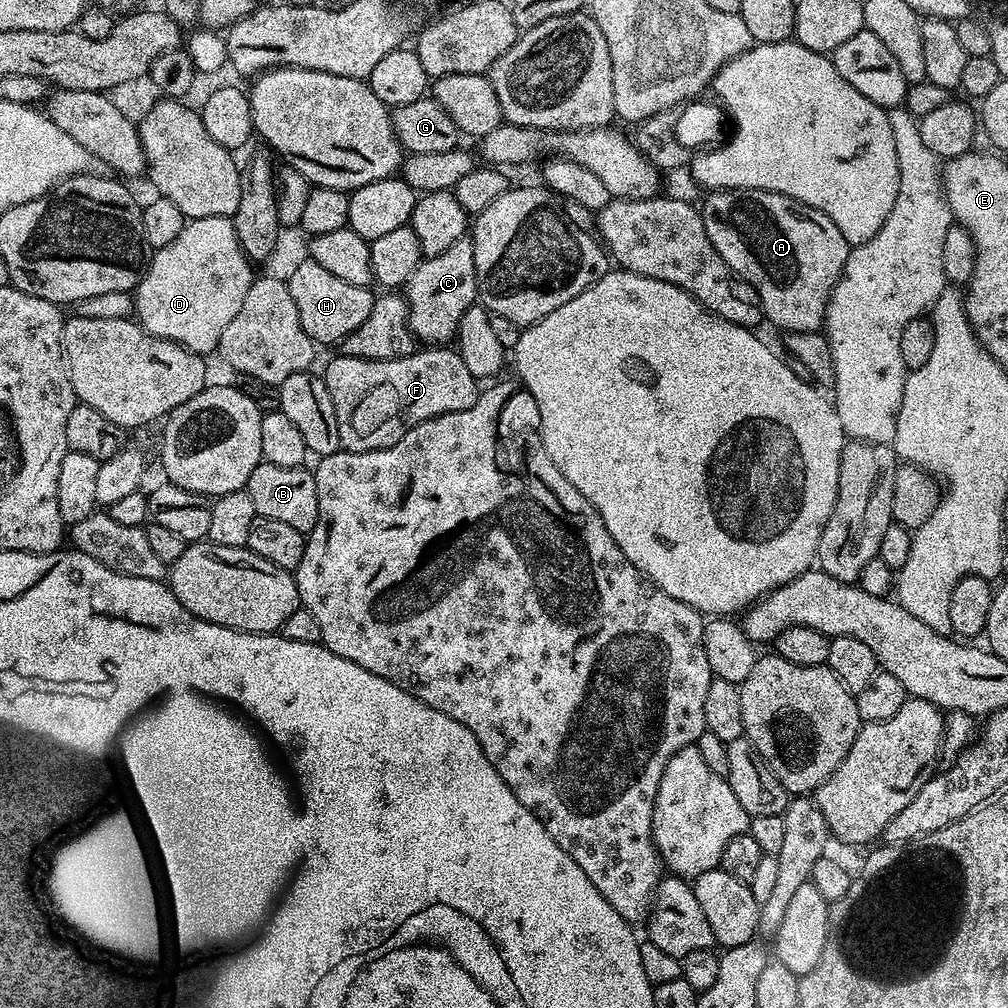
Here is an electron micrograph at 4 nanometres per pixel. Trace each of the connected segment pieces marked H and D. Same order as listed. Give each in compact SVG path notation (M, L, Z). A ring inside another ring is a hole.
M310 258L304 261L286 276L286 283L290 290L290 298L294 298L294 306L298 306L298 322L302 322L302 330L306 330L308 337L317 345L339 345L345 340L366 318L370 318L373 293L368 288L354 286L336 275L330 274L323 266L318 266Z
M226 216L188 220L170 246L155 249L134 289L134 316L151 336L173 340L207 357L220 346L222 330L238 315L254 279L253 261L244 255L235 223Z

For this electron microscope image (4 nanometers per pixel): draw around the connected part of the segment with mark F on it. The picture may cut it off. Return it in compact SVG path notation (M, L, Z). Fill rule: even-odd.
M432 346L429 352L417 350L411 356L397 360L367 360L336 354L322 369L326 390L334 402L334 414L338 414L338 438L340 447L346 452L369 452L394 446L398 438L405 436L414 426L435 416L458 410L470 410L478 395L478 382L466 370L459 351L448 346Z

